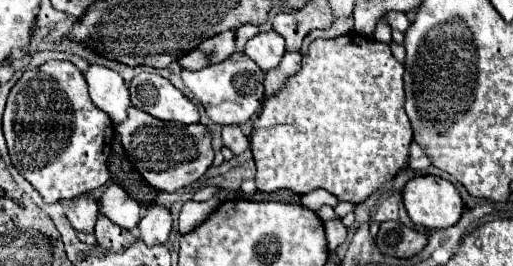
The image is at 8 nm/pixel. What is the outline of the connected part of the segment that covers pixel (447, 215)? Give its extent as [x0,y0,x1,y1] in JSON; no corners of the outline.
[402,175,464,229]

